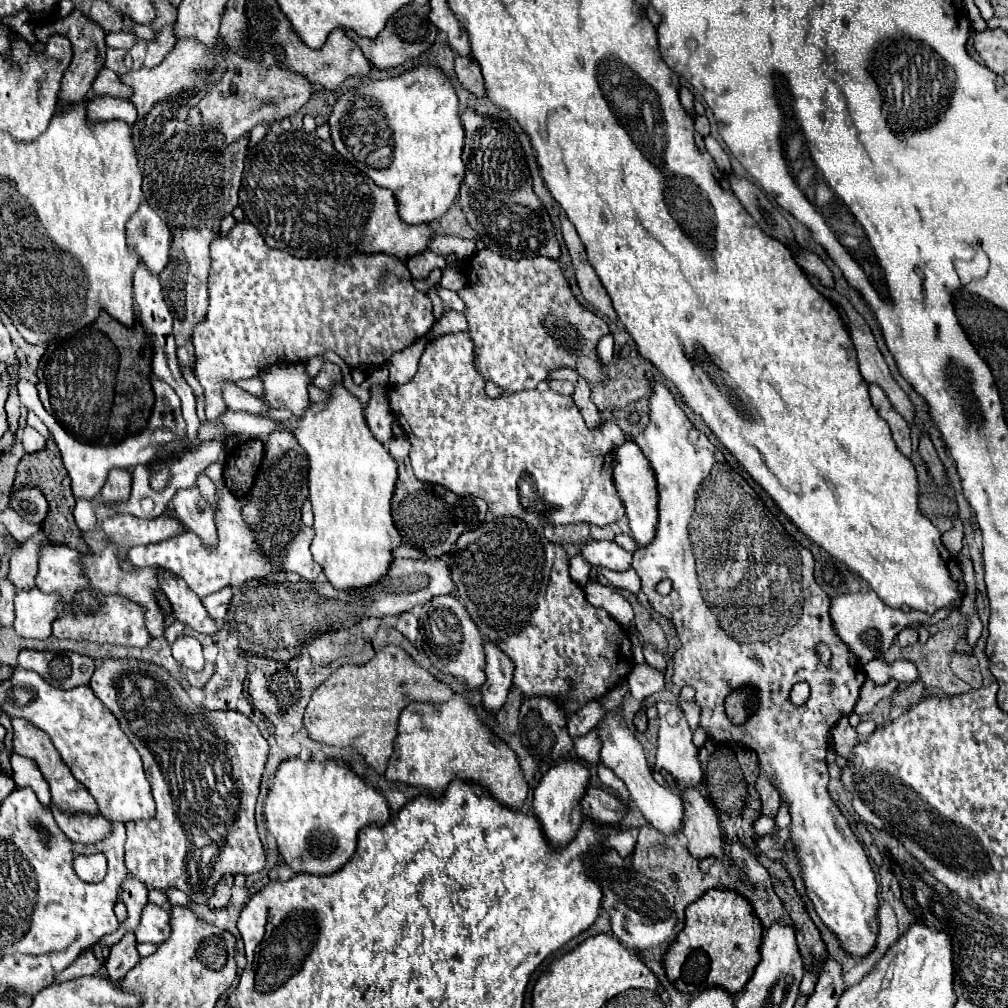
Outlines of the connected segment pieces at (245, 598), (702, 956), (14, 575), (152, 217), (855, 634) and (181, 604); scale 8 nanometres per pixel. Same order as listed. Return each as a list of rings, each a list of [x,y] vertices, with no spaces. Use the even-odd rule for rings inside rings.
[[[394,558],[392,568],[384,574],[380,584],[372,588],[360,588],[360,592],[340,592],[326,582],[268,582],[250,580],[244,588],[234,590],[228,604],[226,622],[236,632],[242,654],[256,654],[270,660],[292,660],[296,658],[316,636],[338,628],[352,628],[364,618],[398,616],[412,610],[418,604],[430,602],[434,596],[454,592],[450,570],[440,558]]]
[[[710,888],[700,900],[686,908],[686,926],[670,944],[664,956],[664,968],[672,984],[688,996],[696,996],[712,986],[738,994],[760,962],[760,944],[762,922],[752,904],[734,890]]]
[[[40,530],[38,534],[30,536],[30,540],[18,544],[16,552],[12,552],[8,578],[14,582],[16,590],[30,590],[32,586],[36,586],[34,578],[36,578],[36,572],[38,572],[40,548],[44,548],[44,544],[50,544],[50,540]]]
[[[142,202],[136,214],[130,216],[126,224],[126,236],[128,248],[138,254],[142,266],[156,274],[164,270],[170,258],[172,234],[146,202]]]
[[[868,590],[868,592],[856,592],[856,594],[838,594],[832,598],[832,608],[830,608],[830,614],[832,614],[832,620],[834,620],[834,628],[836,628],[836,634],[842,638],[842,642],[858,656],[858,660],[862,664],[874,660],[876,656],[882,654],[882,646],[884,646],[884,652],[892,646],[896,634],[906,628],[906,626],[912,626],[914,622],[916,624],[938,624],[940,620],[944,620],[958,604],[960,600],[954,600],[948,608],[942,608],[940,612],[934,612],[932,616],[926,616],[926,612],[916,612],[916,610],[896,610],[896,608],[890,608],[886,606],[878,596],[876,592]]]
[[[180,576],[164,578],[162,588],[172,604],[172,614],[176,620],[202,634],[214,634],[216,630],[220,630],[220,626],[208,616],[208,612],[200,604],[200,598],[188,588],[188,584]]]

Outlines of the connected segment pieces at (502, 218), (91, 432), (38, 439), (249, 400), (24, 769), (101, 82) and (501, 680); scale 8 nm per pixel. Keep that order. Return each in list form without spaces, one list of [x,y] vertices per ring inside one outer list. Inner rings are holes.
[[[468,108],[462,114],[462,126],[466,130],[462,152],[466,176],[460,184],[460,204],[482,244],[510,258],[560,258],[556,228],[548,210],[546,216],[542,216],[542,202],[532,188],[532,176],[522,146],[522,140],[528,140],[528,136],[520,124],[516,124],[512,116],[490,118]]]
[[[100,312],[100,316],[92,324],[82,328],[78,334],[48,344],[46,354],[38,364],[36,388],[44,408],[52,416],[56,416],[58,424],[72,436],[90,444],[112,444],[148,426],[154,406],[150,372],[152,372],[152,346],[148,334],[140,324],[140,318],[134,320],[132,328],[128,326],[124,328],[124,324],[120,324],[106,312]]]
[[[30,426],[24,428],[24,434],[22,434],[22,446],[24,446],[24,450],[26,450],[28,454],[40,450],[44,444],[46,444],[46,440],[44,440],[44,436],[42,436],[38,430],[34,430],[34,428],[30,428]]]
[[[224,384],[222,396],[230,410],[246,410],[246,412],[268,412],[270,410],[268,404],[264,404],[264,400],[244,392],[236,384]]]
[[[18,754],[10,756],[10,764],[12,764],[12,778],[14,778],[16,786],[30,786],[36,792],[38,800],[44,806],[50,806],[50,790],[48,790],[46,780],[42,778],[40,770],[36,768],[36,764],[30,758],[24,758]]]
[[[102,68],[100,74],[96,76],[94,84],[92,84],[92,92],[96,96],[116,96],[116,98],[130,98],[132,96],[132,88],[128,88],[120,76],[108,68]]]
[[[484,640],[484,652],[486,652],[486,670],[484,670],[486,682],[480,688],[482,706],[488,712],[498,712],[502,708],[508,692],[510,692],[514,664],[490,640]]]

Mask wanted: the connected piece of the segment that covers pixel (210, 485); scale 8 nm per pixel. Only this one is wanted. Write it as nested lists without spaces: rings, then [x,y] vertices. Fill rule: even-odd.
[[[200,474],[198,480],[196,480],[196,486],[200,488],[202,496],[204,496],[204,498],[212,504],[212,508],[214,508],[214,506],[216,506],[216,486],[214,486],[214,482],[212,482],[208,476]]]

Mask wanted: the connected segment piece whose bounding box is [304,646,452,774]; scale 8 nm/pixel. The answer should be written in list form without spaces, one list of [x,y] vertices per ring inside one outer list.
[[[386,646],[366,664],[344,664],[322,682],[306,706],[304,726],[316,742],[356,748],[378,774],[384,774],[404,704],[412,700],[440,704],[450,696],[452,688],[424,670],[406,650]]]

